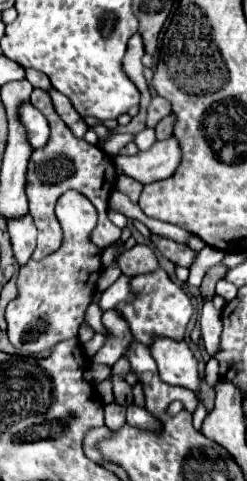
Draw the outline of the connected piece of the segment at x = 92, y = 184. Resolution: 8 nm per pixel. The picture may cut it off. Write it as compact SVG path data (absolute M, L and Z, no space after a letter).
M35 88L31 94L31 104L47 118L49 128L51 128L49 142L43 148L33 150L31 160L29 160L29 168L27 168L25 192L27 192L27 200L29 200L29 214L31 214L37 230L39 230L37 248L33 252L33 258L41 260L41 258L49 256L51 252L55 252L63 244L63 230L61 230L53 210L55 210L57 198L67 190L77 190L83 196L87 196L99 212L99 222L91 234L91 242L95 244L95 232L97 232L97 244L95 246L99 246L99 248L105 248L105 246L117 242L121 236L121 230L107 218L107 196L111 194L111 190L115 186L115 166L113 166L111 158L101 148L91 146L85 140L77 138L65 126L65 122L55 112L51 98L45 90Z

